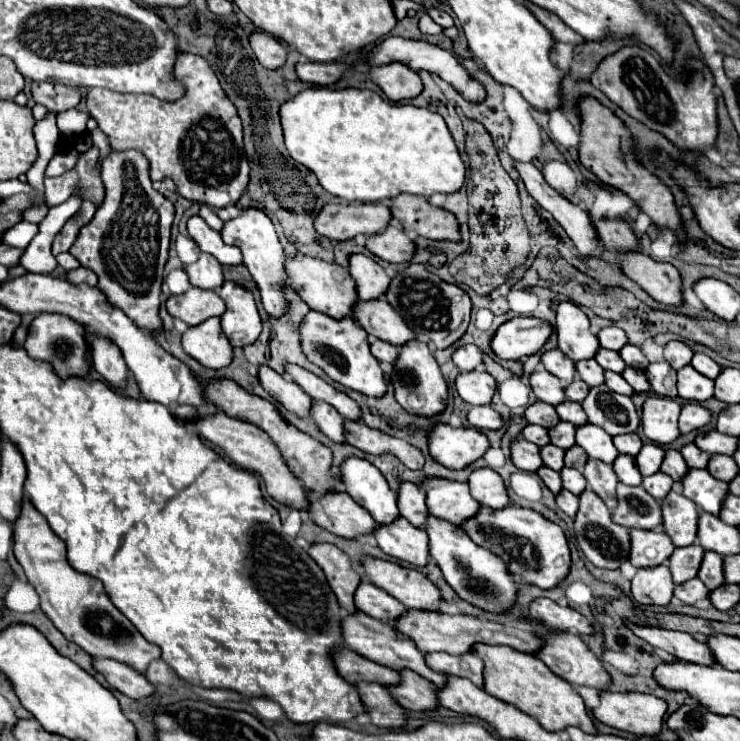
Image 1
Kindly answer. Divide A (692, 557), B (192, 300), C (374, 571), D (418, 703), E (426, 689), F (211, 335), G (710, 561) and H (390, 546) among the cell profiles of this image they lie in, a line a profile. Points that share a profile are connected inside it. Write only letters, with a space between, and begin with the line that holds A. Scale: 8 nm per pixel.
A
B
C
D E
F
G
H

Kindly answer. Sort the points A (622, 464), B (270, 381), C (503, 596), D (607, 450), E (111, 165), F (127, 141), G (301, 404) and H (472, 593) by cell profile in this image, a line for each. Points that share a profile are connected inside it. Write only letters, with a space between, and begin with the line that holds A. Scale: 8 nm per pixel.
A
B G
C H
D
E
F

